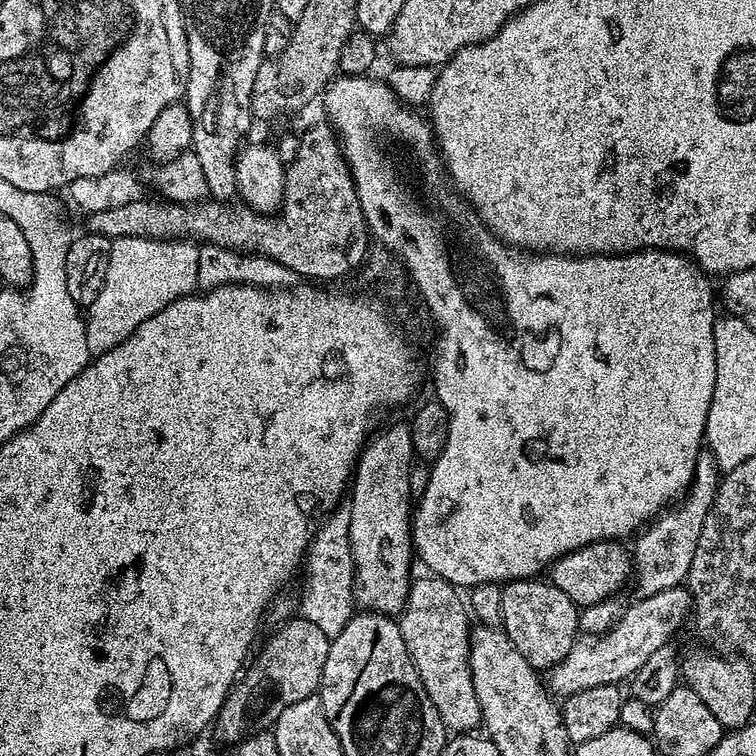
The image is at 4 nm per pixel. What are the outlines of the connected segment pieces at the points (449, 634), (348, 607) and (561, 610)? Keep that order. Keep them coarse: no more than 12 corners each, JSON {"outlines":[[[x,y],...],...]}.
{"outlines":[[[417,575],[402,642],[452,734],[482,724],[470,612],[455,584]],[[351,503],[317,525],[301,619],[331,640],[356,610]],[[544,578],[501,587],[518,654],[551,670],[578,639],[580,608]]]}

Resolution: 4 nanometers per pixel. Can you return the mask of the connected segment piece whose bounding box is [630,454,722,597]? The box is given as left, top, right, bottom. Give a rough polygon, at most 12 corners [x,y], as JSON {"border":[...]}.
{"border":[[696,459],[683,495],[635,533],[637,597],[687,581],[721,479]]}

